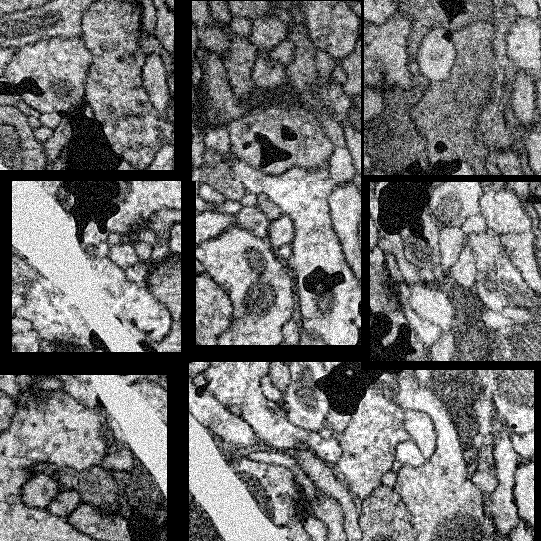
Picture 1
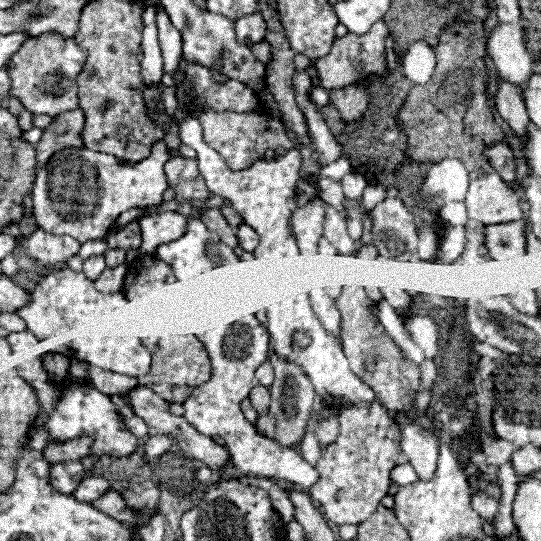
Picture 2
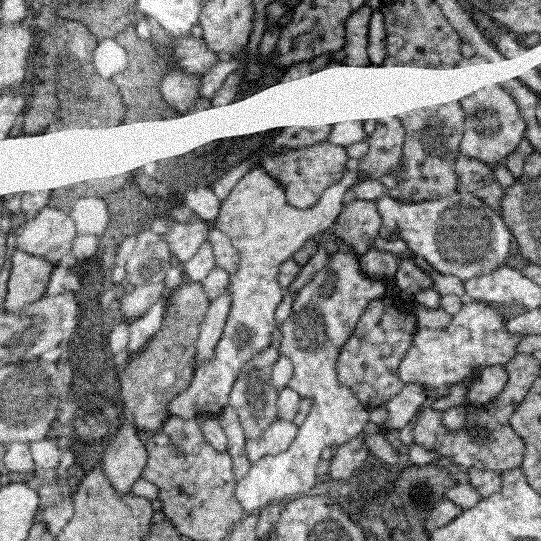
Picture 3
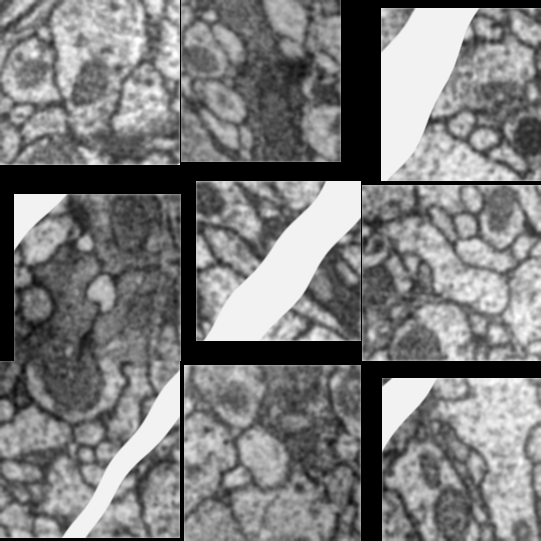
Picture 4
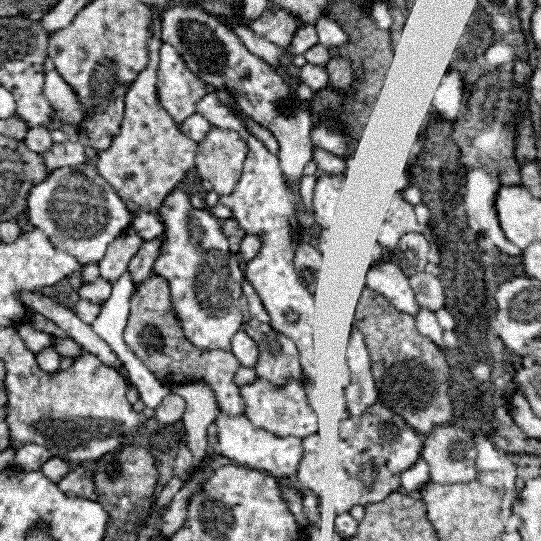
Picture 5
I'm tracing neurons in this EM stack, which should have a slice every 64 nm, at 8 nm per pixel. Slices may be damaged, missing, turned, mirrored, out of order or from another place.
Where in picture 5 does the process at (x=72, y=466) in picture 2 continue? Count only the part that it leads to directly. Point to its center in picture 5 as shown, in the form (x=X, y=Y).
(x=29, y=457)

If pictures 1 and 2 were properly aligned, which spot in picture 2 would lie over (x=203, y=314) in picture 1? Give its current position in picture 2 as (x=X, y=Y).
(x=177, y=363)

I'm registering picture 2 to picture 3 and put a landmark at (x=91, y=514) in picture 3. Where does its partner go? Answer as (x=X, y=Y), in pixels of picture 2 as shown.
(x=459, y=507)

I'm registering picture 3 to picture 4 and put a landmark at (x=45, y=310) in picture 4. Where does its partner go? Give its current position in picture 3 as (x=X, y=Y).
(x=168, y=86)

